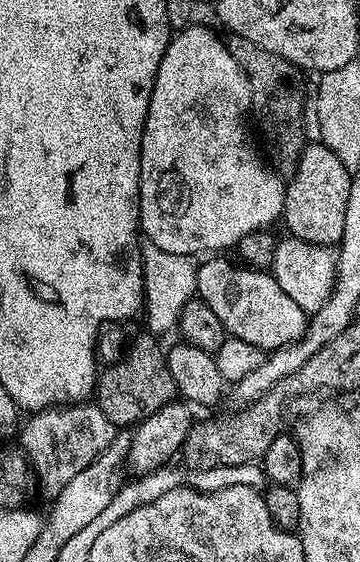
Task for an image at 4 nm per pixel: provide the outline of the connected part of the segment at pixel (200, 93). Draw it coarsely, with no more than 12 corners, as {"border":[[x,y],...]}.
{"border":[[207,26],[161,56],[139,228],[207,256],[283,216],[249,80]]}

